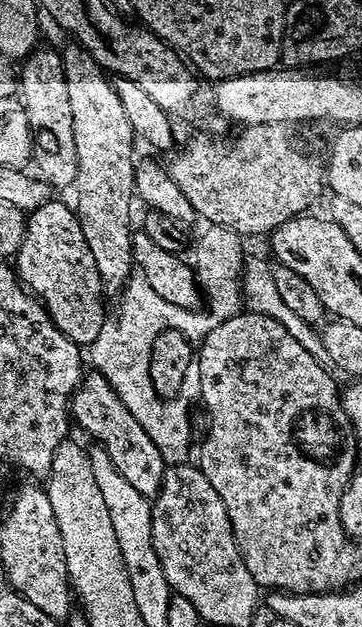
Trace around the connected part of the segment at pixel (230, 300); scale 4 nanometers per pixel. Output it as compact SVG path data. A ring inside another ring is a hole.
M208 224L205 229L196 244L192 265L206 308L202 310L203 308L171 305L170 312L176 316L160 314L157 318L157 325L153 329L154 337L157 337L162 330L176 329L185 334L188 340L198 342L220 326L222 322L228 321L243 311L242 277L246 257L246 250L242 246L243 237L237 230L224 227L222 224Z

